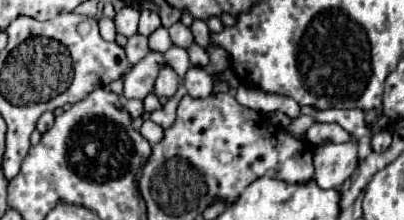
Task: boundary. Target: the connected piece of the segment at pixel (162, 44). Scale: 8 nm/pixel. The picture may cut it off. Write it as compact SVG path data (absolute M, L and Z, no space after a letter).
M160 26L156 32L152 32L150 34L150 50L156 50L156 52L166 52L170 46L172 46L172 42L170 42L170 36L168 36L168 30L164 28L164 26Z

